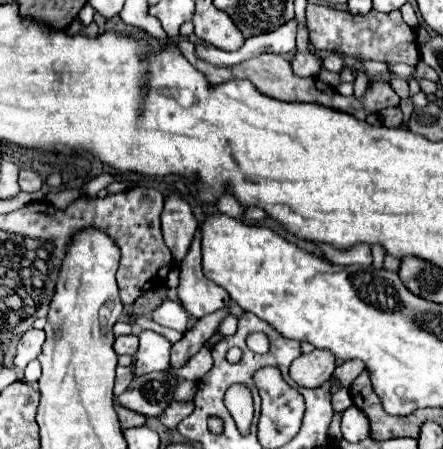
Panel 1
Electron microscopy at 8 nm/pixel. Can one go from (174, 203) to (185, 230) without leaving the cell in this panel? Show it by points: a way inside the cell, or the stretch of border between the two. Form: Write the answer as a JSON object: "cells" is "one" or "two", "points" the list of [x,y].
{"cells":"one","points":[[186,212]]}

